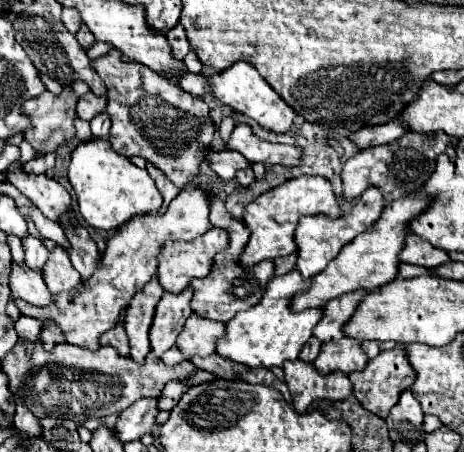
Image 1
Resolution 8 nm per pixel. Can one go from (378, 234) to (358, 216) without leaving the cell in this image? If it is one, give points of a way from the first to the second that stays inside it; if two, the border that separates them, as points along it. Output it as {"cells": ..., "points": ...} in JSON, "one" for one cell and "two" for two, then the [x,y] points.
{"cells":"two","points":[[340,253],[346,247],[346,244],[357,239],[359,235],[362,235],[362,232],[365,232],[376,223],[376,220],[382,215],[385,206]]}

